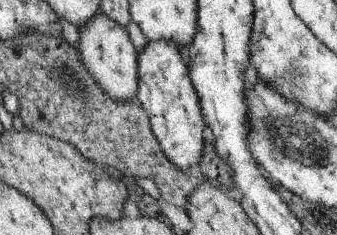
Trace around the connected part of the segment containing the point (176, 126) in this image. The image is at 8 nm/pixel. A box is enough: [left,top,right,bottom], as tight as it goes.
[134,40,205,172]

